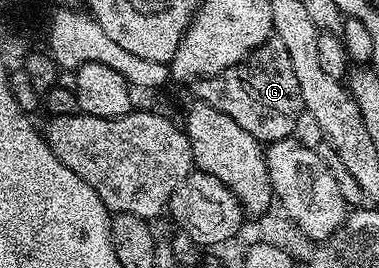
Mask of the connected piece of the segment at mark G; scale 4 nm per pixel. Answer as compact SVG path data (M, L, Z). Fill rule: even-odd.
M274 38L266 40L235 68L219 76L194 81L193 88L195 100L221 110L221 114L229 114L237 126L249 130L249 134L261 142L294 137L299 115L302 117L305 112L301 86L297 86L297 74L293 74L289 50L285 50L284 44Z

